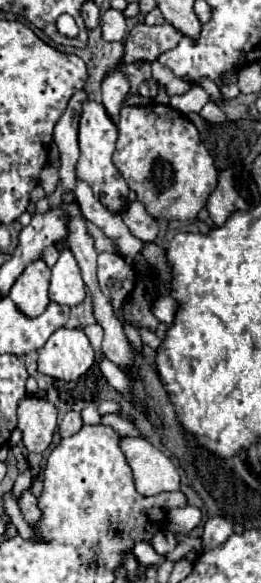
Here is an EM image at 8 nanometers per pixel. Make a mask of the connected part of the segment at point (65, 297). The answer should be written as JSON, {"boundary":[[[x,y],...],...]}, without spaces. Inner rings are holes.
{"boundary":[[[62,250],[58,262],[52,268],[50,300],[66,306],[76,306],[84,300],[84,296],[86,296],[86,288],[82,282],[78,262],[74,260],[70,250]]]}

